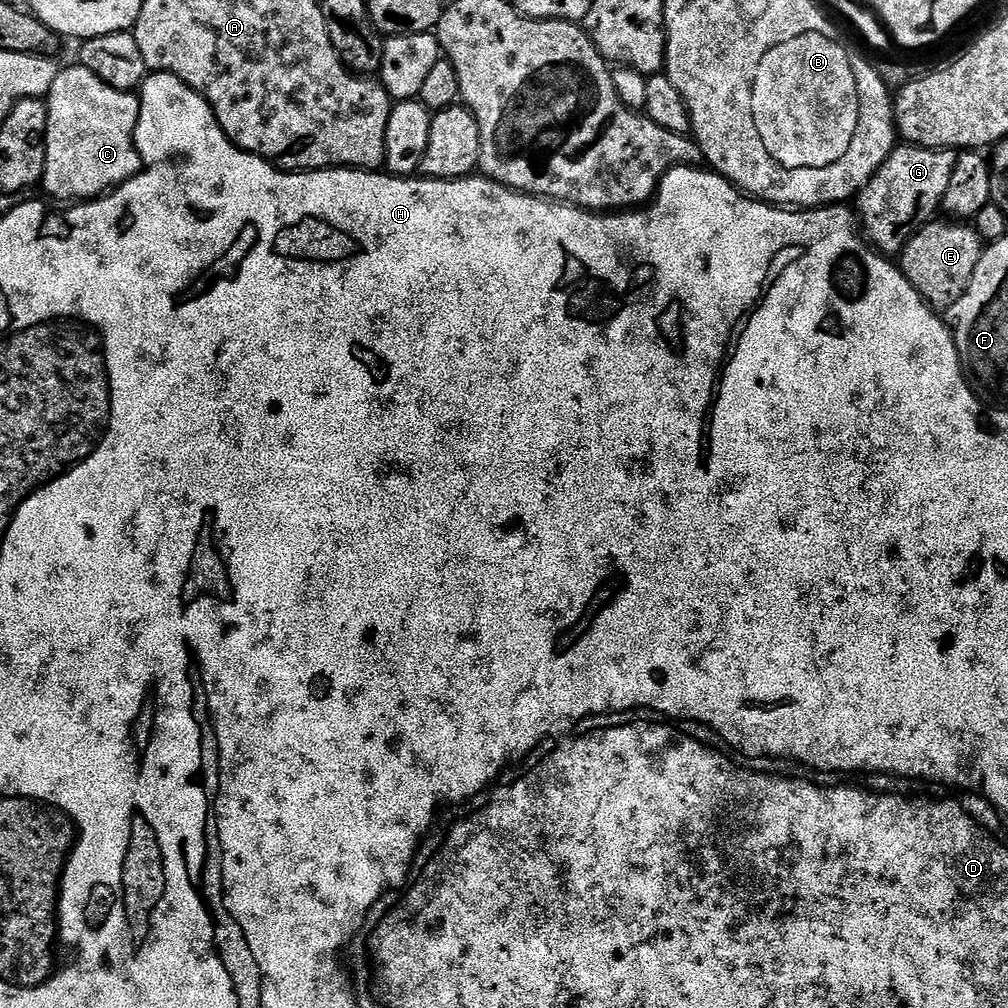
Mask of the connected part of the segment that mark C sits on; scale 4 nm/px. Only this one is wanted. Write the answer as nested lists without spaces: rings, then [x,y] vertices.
[[[79,66],[61,67],[46,97],[45,168],[42,187],[64,202],[99,198],[120,187],[142,170],[136,149],[140,98],[136,92],[114,90],[98,74]]]

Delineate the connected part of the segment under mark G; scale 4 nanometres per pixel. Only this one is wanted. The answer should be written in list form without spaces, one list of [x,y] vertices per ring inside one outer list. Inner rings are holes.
[[[907,142],[893,148],[886,162],[882,162],[880,169],[870,178],[870,182],[866,182],[866,186],[854,200],[863,235],[870,241],[871,247],[881,254],[903,252],[906,242],[910,242],[917,230],[923,228],[941,211],[944,195],[950,186],[950,174],[954,174],[956,157],[955,151],[946,148],[917,148]]]

